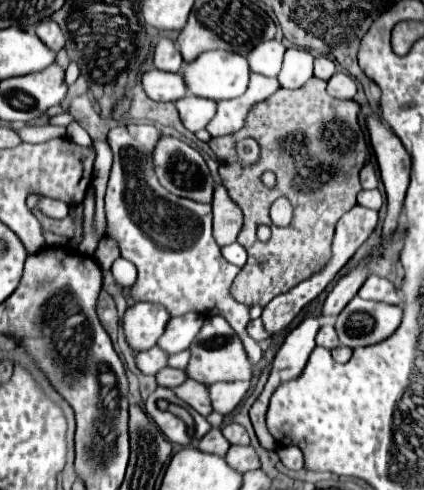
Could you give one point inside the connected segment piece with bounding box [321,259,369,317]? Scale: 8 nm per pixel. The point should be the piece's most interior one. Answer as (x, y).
(346, 288)

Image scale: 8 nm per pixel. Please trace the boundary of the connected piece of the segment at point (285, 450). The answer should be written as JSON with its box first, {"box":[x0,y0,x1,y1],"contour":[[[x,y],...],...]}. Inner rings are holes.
{"box":[277,447,303,469],"contour":[[[277,447],[277,455],[287,469],[303,469],[303,455],[297,447]]]}

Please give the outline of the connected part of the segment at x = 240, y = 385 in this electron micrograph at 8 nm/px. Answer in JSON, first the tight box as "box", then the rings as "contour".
{"box":[209,381,249,415],"contour":[[[233,381],[233,383],[215,383],[209,387],[211,407],[221,415],[229,415],[243,399],[249,389],[249,381]]]}

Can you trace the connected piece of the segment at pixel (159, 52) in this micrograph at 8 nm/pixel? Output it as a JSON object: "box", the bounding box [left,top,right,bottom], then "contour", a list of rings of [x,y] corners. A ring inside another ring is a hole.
{"box":[153,37,183,73],"contour":[[[167,37],[159,39],[155,45],[155,55],[153,55],[153,65],[161,71],[171,71],[177,73],[183,65],[183,57],[179,53],[179,49],[175,47],[175,43]]]}

